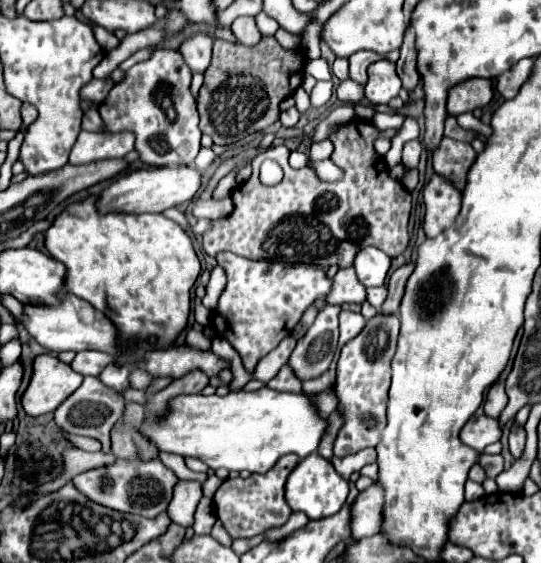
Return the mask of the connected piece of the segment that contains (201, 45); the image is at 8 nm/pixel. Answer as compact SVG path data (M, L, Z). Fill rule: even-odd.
M196 32L190 38L186 38L178 50L182 52L182 56L192 72L204 72L210 64L212 36L206 32Z

